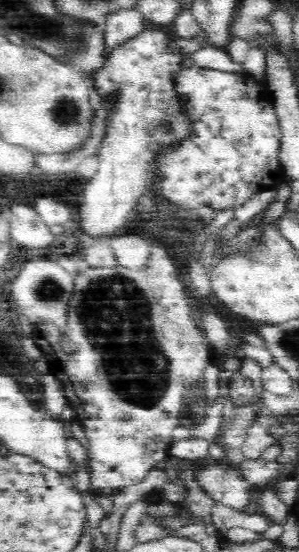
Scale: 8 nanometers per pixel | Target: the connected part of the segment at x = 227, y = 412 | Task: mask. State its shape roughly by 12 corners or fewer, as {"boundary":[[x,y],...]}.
{"boundary":[[251,405],[224,407],[218,439],[229,448],[245,440],[245,425],[253,417]]}

